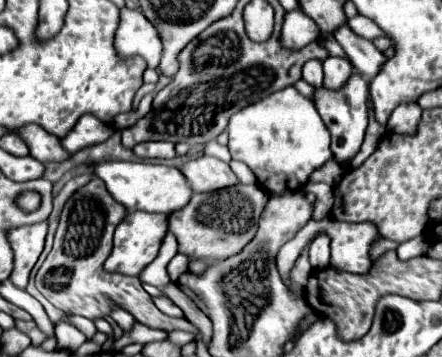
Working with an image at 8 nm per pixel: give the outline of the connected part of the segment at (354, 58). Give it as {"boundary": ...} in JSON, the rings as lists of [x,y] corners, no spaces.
{"boundary":[[[342,26],[338,28],[338,32],[334,32],[334,38],[338,40],[338,44],[344,48],[350,64],[364,76],[374,78],[380,70],[380,62],[384,62],[384,56],[380,50],[376,50],[376,46],[358,36],[356,32],[350,32],[350,26]]]}

